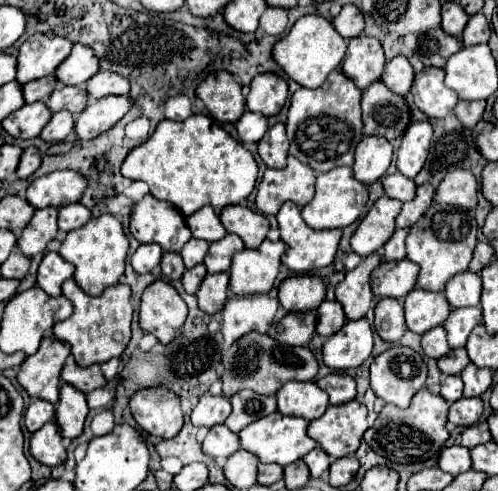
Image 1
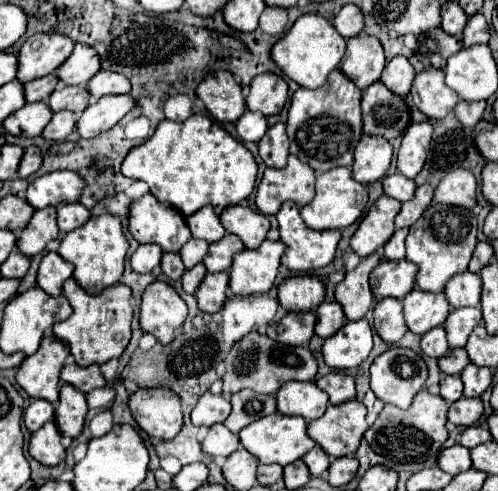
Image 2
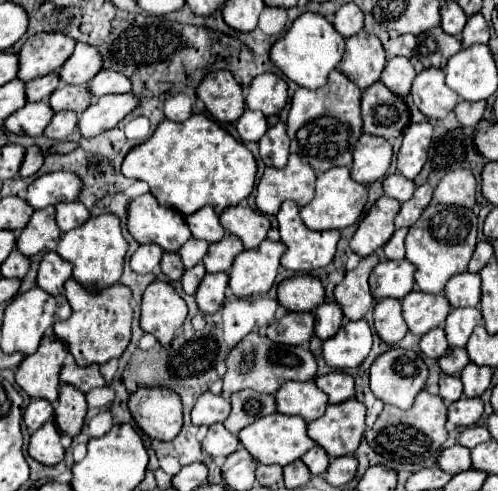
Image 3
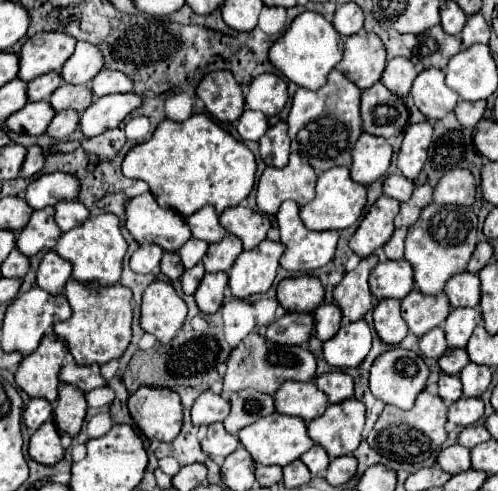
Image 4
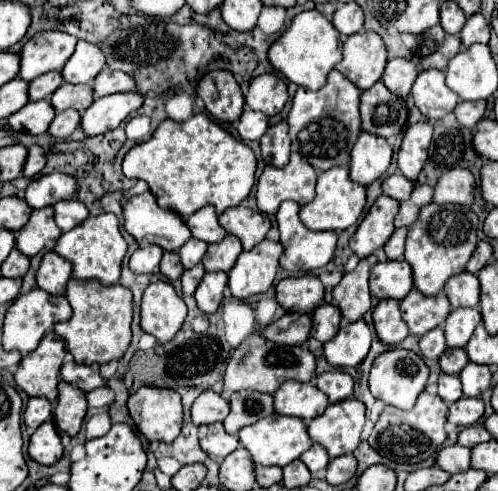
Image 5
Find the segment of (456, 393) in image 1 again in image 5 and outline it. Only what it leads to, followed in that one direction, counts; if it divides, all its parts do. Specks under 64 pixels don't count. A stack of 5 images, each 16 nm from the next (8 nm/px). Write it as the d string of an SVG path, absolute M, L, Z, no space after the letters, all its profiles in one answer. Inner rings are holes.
M440 374L440 378L438 378L438 394L440 394L440 398L444 400L444 402L448 402L448 404L452 404L452 402L456 402L458 398L462 398L464 394L462 394L462 384L460 384L460 378L454 374L454 376L450 376L450 374Z

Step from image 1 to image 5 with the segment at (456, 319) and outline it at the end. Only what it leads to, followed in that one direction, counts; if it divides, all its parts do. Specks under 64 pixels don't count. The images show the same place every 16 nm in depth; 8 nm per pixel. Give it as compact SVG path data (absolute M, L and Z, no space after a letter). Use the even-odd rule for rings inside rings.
M456 308L444 320L444 334L450 348L464 348L474 332L474 328L482 322L480 310L476 308Z

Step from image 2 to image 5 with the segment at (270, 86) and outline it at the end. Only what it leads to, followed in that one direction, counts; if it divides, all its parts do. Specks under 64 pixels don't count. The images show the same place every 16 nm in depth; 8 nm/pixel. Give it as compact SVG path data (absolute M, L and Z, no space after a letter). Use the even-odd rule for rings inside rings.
M262 74L250 82L250 90L246 94L246 104L252 110L260 110L266 116L278 114L288 100L286 82L276 74Z

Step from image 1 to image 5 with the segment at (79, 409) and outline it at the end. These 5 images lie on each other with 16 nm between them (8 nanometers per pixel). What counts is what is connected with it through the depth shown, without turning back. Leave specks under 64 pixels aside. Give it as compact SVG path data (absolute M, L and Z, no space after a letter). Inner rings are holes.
M68 382L58 384L58 402L54 408L54 424L68 436L76 436L86 416L86 394Z

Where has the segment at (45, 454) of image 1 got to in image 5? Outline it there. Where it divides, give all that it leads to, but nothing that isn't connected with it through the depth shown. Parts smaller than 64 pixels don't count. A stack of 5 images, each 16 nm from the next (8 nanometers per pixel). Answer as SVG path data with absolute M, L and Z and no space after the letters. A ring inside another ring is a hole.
M52 420L44 422L32 434L30 446L28 446L28 454L38 464L46 464L46 466L56 464L64 456L64 448L60 444L60 436L58 436L58 430L56 430Z

